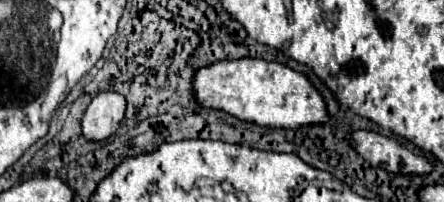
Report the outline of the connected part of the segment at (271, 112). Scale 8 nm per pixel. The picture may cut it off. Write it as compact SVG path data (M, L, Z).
M262 58L218 60L198 68L192 78L192 94L204 108L222 110L240 120L268 128L300 128L328 120L320 92L308 82L304 74Z

